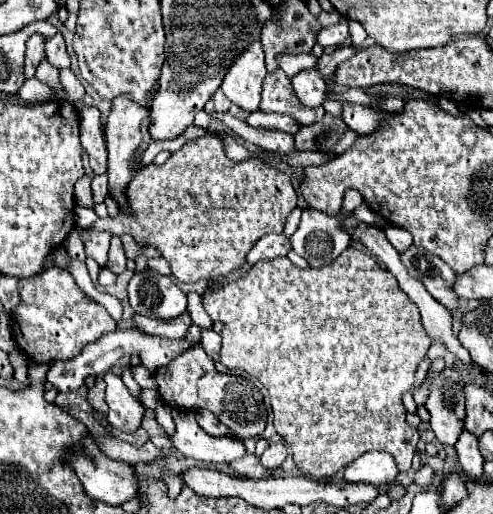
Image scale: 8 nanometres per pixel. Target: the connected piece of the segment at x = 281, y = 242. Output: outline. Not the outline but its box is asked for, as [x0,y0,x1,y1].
[247,233,291,265]

